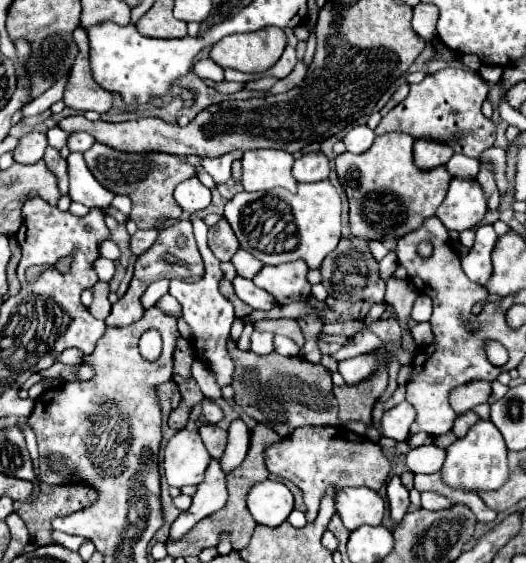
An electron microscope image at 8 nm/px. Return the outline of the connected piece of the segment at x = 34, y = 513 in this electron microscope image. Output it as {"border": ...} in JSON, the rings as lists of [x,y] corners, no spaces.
{"border":[[[40,483],[38,497],[30,503],[22,503],[18,515],[26,523],[30,531],[30,539],[36,545],[50,545],[52,543],[52,519],[60,515],[72,515],[84,507],[88,507],[96,499],[96,493],[82,485],[58,485],[50,487]]]}

